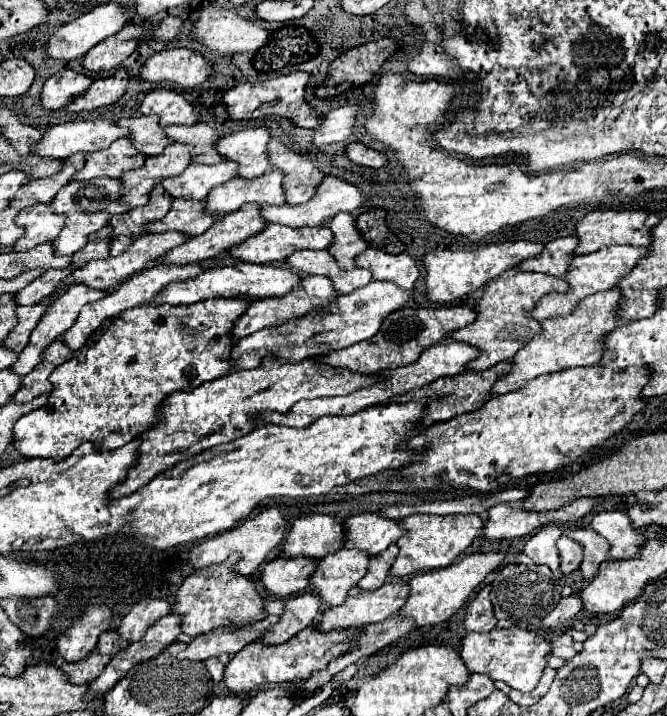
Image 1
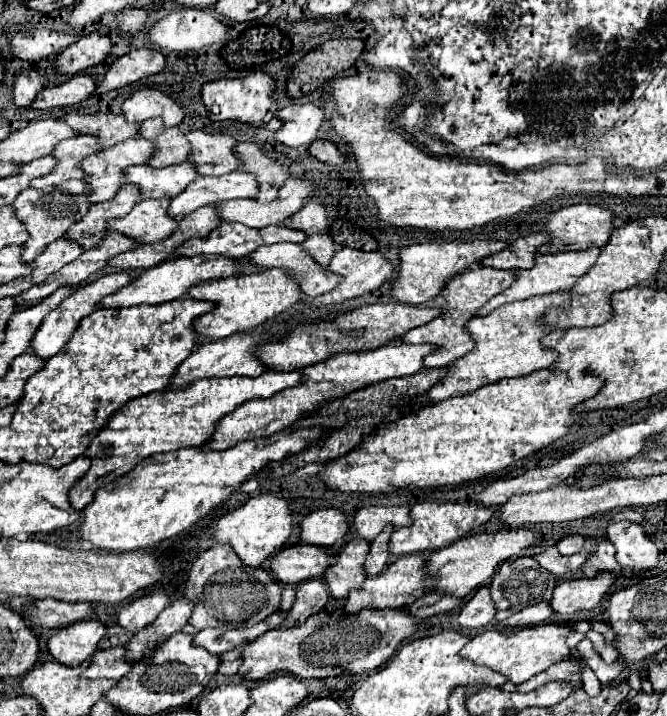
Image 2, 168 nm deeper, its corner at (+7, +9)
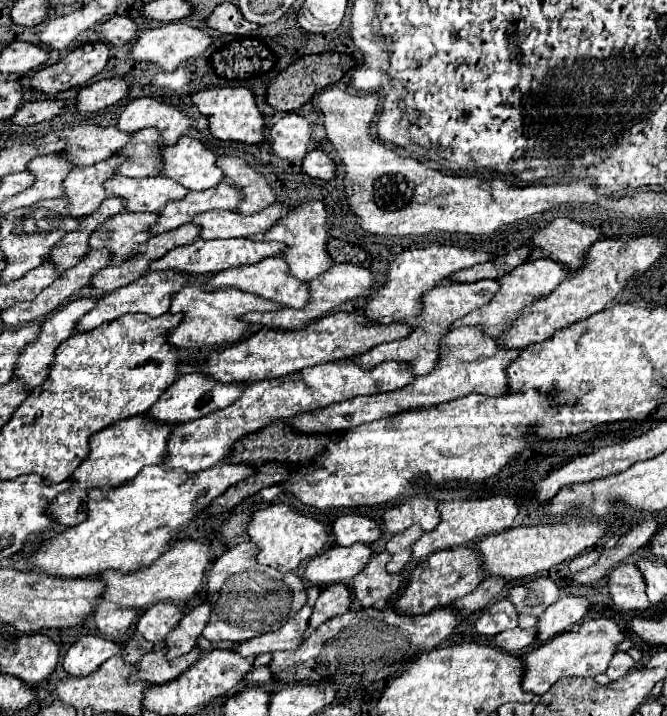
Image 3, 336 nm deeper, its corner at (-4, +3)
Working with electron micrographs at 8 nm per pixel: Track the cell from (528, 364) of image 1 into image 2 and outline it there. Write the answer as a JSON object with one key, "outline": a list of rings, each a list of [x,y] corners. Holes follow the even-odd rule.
{"outline":[[[563,291],[549,293],[517,301],[511,305],[503,305],[501,309],[495,309],[485,317],[469,319],[469,323],[465,323],[465,329],[473,337],[475,343],[473,351],[467,353],[465,357],[459,357],[453,365],[447,365],[447,375],[441,381],[437,381],[437,385],[433,385],[429,393],[421,393],[421,397],[417,397],[417,403],[427,403],[427,399],[429,403],[437,403],[449,399],[455,393],[471,393],[483,385],[497,383],[501,379],[525,377],[533,371],[549,367],[557,359],[557,353],[541,347],[541,337],[549,333],[549,329],[541,325],[541,317],[551,305],[563,305],[567,301],[569,295]]]}

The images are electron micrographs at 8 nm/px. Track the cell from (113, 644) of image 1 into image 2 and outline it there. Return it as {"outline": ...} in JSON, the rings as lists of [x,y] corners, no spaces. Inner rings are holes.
{"outline":[[[119,625],[109,627],[105,639],[99,643],[99,649],[109,649],[109,647],[117,647],[117,645],[127,645],[127,643],[131,641],[131,637],[133,637],[133,633],[125,631],[125,629],[119,627]]]}

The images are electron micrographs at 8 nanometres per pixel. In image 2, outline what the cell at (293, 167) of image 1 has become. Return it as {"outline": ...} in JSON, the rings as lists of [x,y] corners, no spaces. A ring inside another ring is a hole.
{"outline":[[[237,143],[233,153],[241,161],[241,169],[251,173],[259,185],[257,201],[269,203],[277,197],[281,183],[287,179],[287,169],[283,163],[269,159],[255,143]]]}

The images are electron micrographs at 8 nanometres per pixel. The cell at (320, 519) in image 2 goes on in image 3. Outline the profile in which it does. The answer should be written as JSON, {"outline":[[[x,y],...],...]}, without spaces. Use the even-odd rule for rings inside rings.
{"outline":[[[342,515],[332,525],[334,545],[354,545],[354,543],[372,543],[380,537],[380,527],[364,515]]]}

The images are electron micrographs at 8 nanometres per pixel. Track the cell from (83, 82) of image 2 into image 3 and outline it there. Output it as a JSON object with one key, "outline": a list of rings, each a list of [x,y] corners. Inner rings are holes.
{"outline":[[[44,99],[44,101],[24,103],[22,109],[10,121],[18,123],[18,125],[42,123],[46,119],[52,119],[52,117],[60,115],[64,107],[66,107],[66,101],[62,101],[62,99]]]}

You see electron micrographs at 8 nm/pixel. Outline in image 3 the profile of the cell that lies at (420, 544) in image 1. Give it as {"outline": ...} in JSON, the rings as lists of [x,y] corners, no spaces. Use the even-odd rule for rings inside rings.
{"outline":[[[494,495],[486,499],[472,499],[472,501],[444,501],[438,505],[438,513],[440,513],[440,523],[434,527],[434,531],[424,533],[418,541],[412,543],[412,557],[418,561],[426,559],[436,551],[470,545],[482,537],[496,535],[510,529],[518,513],[518,505],[512,495]]]}

